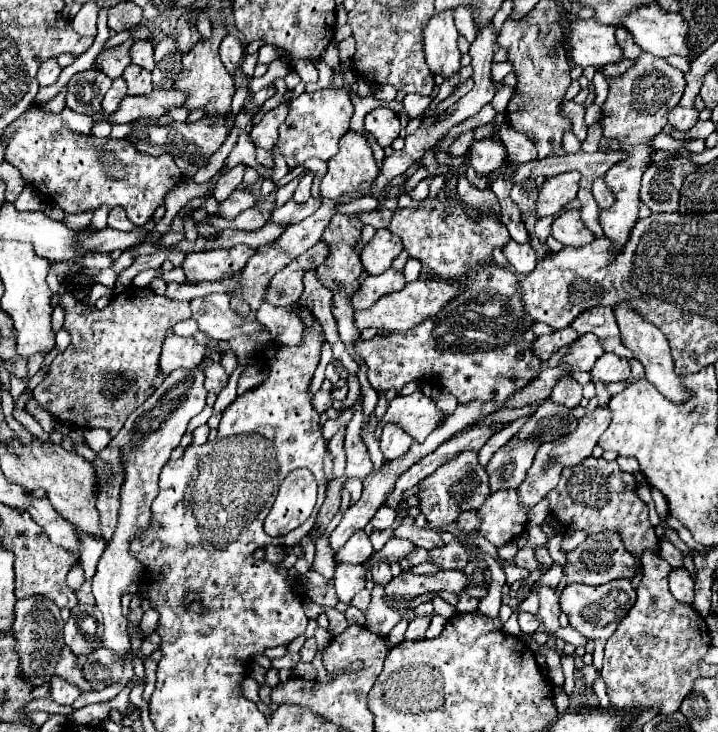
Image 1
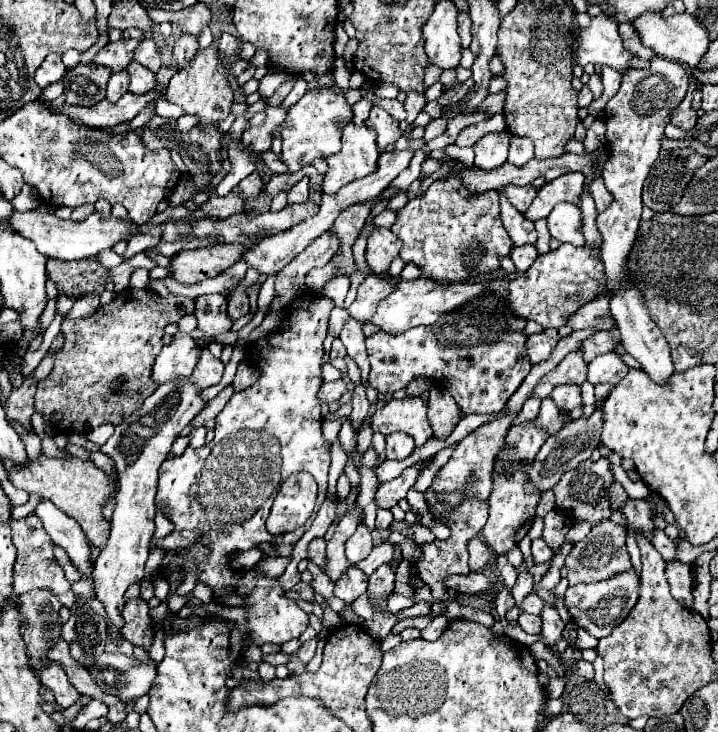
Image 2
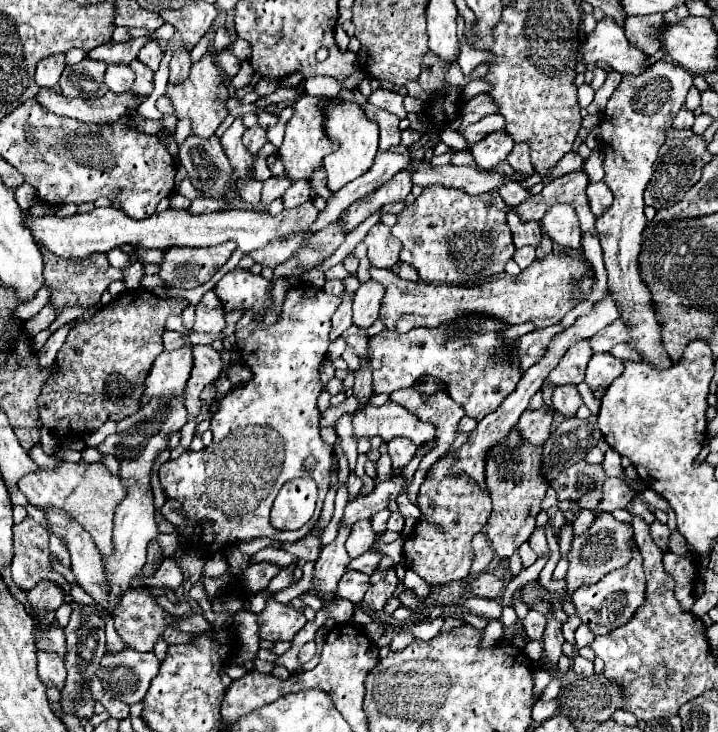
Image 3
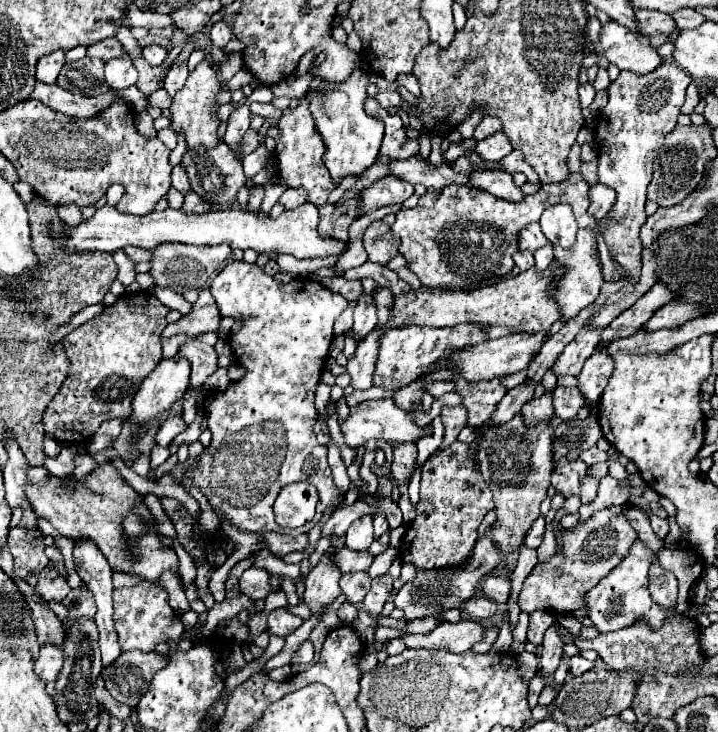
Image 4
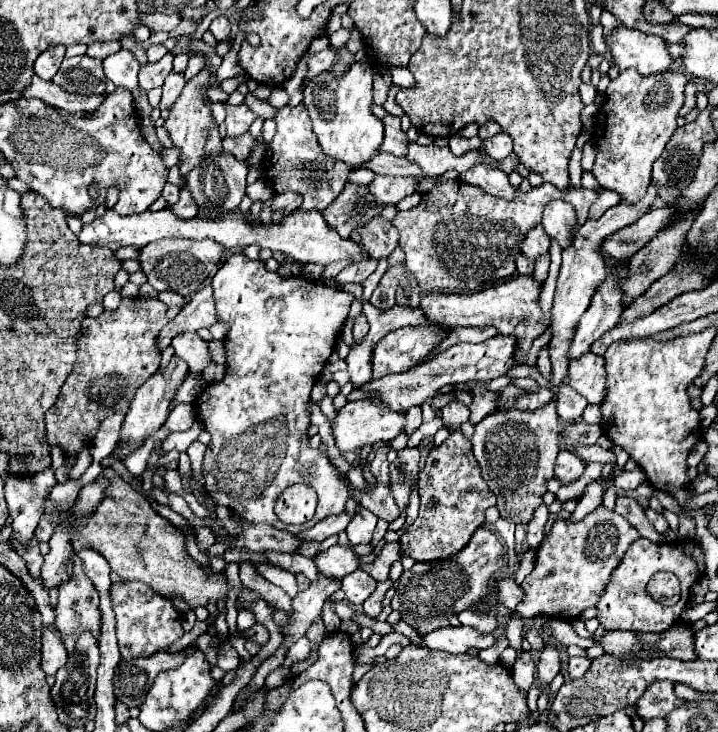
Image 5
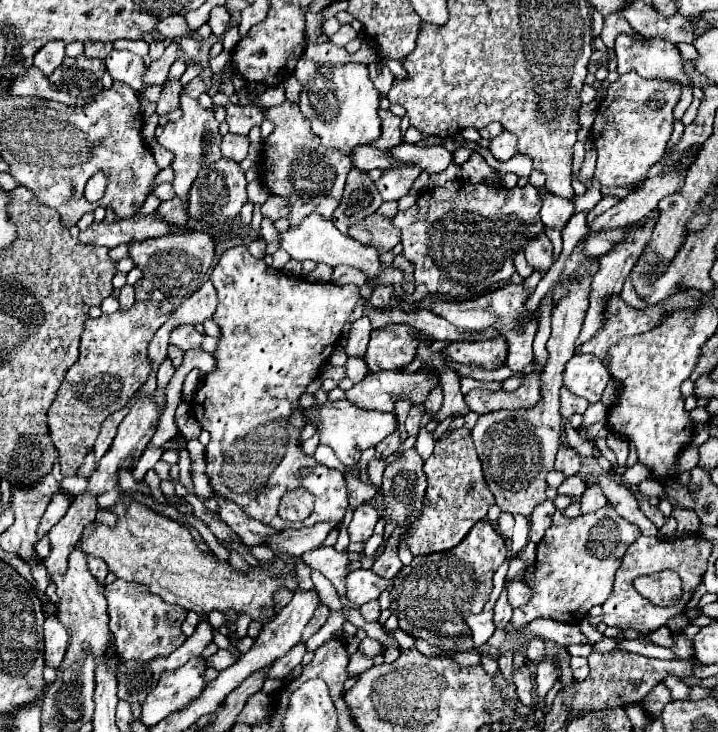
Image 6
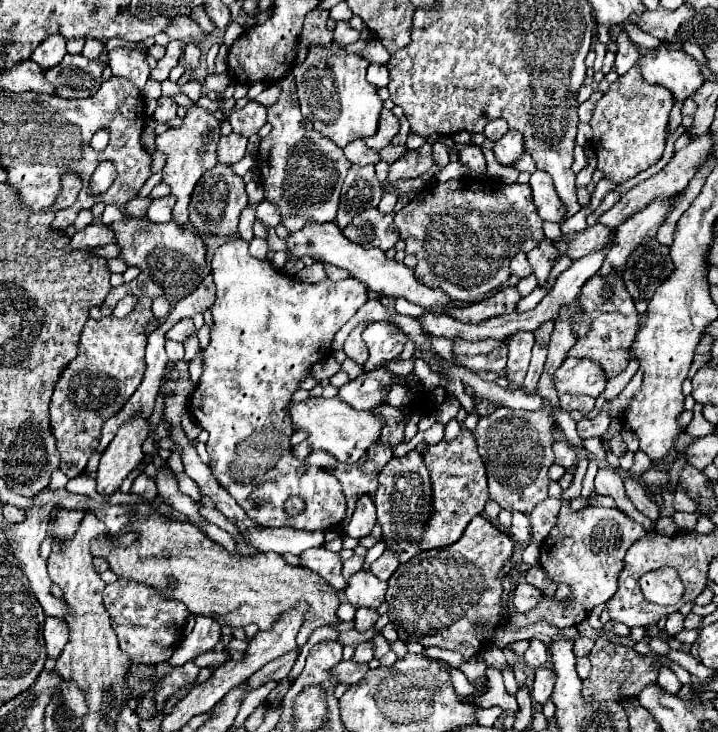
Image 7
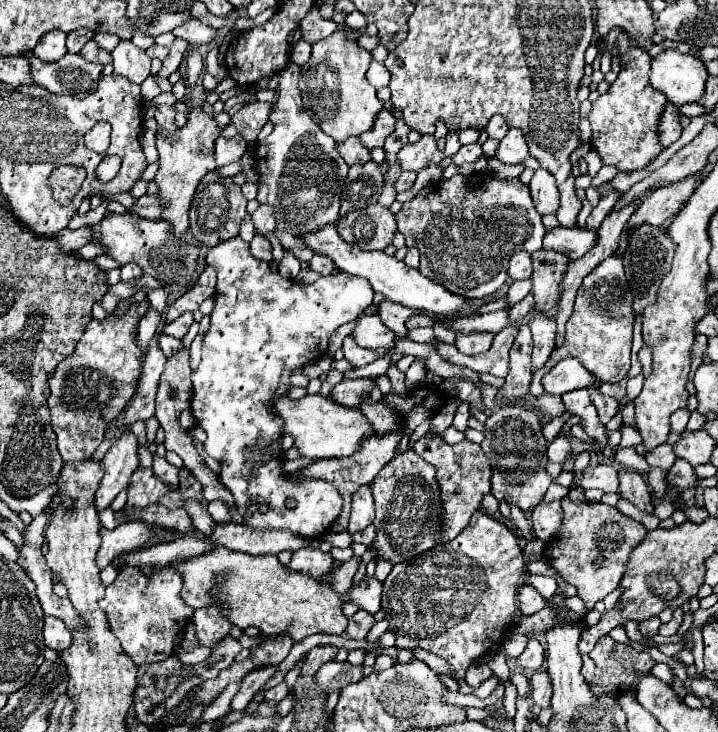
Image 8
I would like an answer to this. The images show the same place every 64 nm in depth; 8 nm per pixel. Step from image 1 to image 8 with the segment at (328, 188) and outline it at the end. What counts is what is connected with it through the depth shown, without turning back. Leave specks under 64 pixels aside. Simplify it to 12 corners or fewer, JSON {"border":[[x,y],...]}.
{"border":[[344,30],[312,44],[304,110],[336,142],[384,108],[372,54]]}

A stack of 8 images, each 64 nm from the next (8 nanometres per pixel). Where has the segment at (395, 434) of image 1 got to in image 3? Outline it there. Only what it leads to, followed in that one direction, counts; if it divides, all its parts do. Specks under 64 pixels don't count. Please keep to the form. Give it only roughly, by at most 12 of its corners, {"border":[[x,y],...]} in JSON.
{"border":[[392,438],[386,452],[404,468],[416,454],[410,438]]}

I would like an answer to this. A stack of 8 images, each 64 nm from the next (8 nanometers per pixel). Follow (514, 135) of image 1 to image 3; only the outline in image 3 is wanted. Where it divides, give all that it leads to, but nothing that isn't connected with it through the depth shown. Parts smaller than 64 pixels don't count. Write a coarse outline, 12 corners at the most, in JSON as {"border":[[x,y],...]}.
{"border":[[516,144],[508,156],[514,170],[534,173],[530,146]]}

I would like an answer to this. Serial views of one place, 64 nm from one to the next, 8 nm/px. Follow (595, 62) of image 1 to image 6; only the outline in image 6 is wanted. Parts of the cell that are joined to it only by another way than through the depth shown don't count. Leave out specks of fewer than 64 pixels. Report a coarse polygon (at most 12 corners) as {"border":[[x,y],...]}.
{"border":[[618,34],[618,74],[688,84],[680,52],[664,38]]}

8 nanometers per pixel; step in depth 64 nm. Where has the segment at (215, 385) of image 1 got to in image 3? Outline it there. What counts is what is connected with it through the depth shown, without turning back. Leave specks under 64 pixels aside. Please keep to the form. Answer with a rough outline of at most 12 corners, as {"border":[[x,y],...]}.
{"border":[[194,346],[186,384],[190,420],[200,412],[200,392],[218,380],[222,358],[212,346]]}

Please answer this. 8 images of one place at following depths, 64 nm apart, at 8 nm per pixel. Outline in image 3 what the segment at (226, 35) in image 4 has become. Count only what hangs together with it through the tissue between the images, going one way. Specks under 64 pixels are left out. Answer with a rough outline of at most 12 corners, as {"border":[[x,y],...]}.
{"border":[[228,30],[214,32],[214,50],[226,50],[232,44]]}

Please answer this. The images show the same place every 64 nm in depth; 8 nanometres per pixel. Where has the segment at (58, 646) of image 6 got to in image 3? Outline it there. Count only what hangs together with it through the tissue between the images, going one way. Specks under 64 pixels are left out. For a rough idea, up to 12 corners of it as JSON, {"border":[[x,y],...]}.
{"border":[[38,652],[38,676],[48,688],[62,690],[64,660]]}

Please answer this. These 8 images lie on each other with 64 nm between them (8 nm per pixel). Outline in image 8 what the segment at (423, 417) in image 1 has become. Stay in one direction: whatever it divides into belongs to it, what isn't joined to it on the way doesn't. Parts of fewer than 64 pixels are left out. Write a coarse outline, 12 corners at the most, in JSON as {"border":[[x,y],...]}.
{"border":[[332,398],[276,400],[302,456],[348,458],[374,434]]}

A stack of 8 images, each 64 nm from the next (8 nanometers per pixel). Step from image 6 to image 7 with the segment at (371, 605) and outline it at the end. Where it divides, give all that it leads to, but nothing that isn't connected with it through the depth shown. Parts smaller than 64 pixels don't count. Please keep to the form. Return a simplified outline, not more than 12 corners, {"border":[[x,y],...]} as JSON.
{"border":[[358,608],[356,630],[364,632],[378,622],[376,610]]}

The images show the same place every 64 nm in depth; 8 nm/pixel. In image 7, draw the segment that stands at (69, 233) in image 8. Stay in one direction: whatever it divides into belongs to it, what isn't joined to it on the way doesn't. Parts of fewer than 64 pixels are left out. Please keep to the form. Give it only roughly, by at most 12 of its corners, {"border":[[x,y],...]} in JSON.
{"border":[[90,224],[70,238],[74,248],[114,244],[116,236],[106,224]]}

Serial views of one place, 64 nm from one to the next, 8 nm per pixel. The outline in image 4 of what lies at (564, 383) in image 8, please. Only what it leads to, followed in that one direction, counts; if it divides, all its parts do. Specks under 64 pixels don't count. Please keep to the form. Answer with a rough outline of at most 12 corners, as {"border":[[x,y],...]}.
{"border":[[592,354],[580,376],[580,392],[598,402],[614,362]]}

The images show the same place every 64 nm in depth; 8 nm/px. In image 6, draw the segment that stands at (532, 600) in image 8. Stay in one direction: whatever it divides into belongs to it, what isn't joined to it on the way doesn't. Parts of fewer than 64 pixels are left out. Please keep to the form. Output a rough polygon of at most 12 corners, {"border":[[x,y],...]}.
{"border":[[524,580],[506,584],[508,604],[520,608],[532,598]]}

